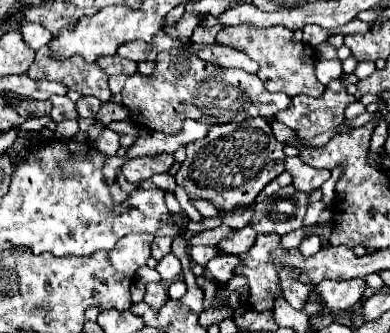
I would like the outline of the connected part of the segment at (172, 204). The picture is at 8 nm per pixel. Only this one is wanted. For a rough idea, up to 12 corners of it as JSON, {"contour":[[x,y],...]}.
{"contour":[[165,190],[165,202],[171,213],[180,215],[184,219],[188,216],[180,207],[174,194]]}

